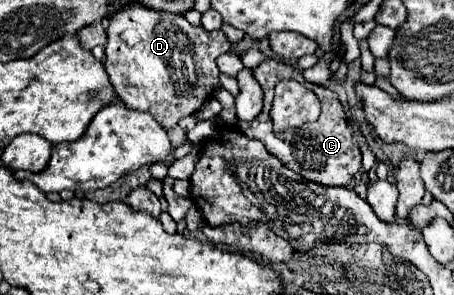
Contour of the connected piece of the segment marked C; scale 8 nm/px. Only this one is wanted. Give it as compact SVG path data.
M317 84L309 86L321 102L321 116L315 124L303 124L299 126L299 130L285 130L285 132L273 132L273 136L277 136L283 142L289 142L295 150L291 160L285 164L287 168L291 168L293 172L297 172L299 176L313 180L317 184L327 184L327 186L345 186L347 182L353 180L353 176L359 172L361 168L361 148L355 142L347 120L345 120L345 110L341 106L341 102L337 100L337 94L321 88Z

